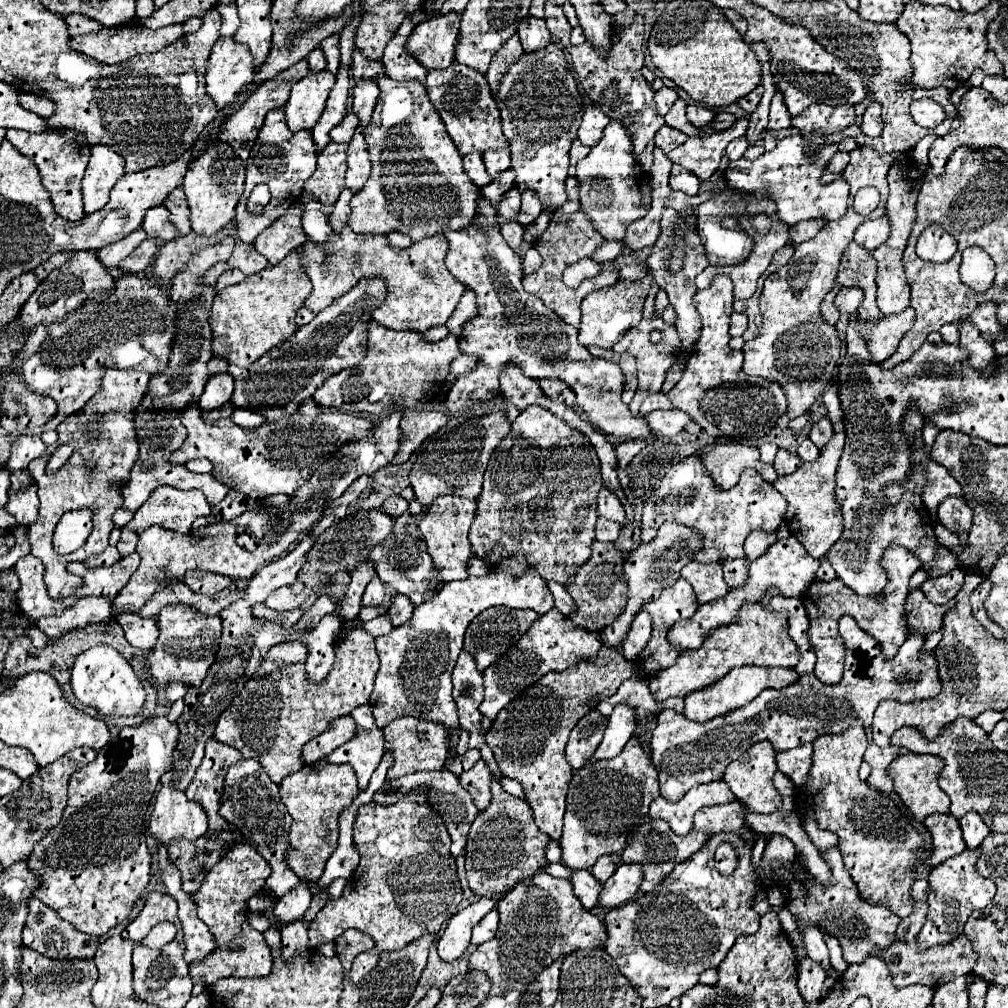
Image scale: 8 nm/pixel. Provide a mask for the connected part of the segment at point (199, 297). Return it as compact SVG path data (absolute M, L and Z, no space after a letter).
M226 237L214 246L200 249L194 253L194 257L186 261L182 273L174 277L174 287L170 287L170 301L178 307L176 337L174 337L174 345L172 345L172 353L170 353L170 361L166 369L150 377L148 393L142 399L142 405L134 411L134 427L136 427L136 435L140 443L140 453L132 467L130 479L126 487L122 489L124 509L136 511L150 497L150 493L160 485L170 485L182 491L200 489L212 507L218 505L229 491L226 485L222 485L208 473L198 475L188 471L182 465L170 465L168 455L176 451L186 439L186 427L182 425L182 409L186 409L186 405L192 405L200 399L204 385L210 379L208 361L214 357L214 353L212 353L212 329L208 327L208 315L210 315L210 305L214 301L216 289L212 285L202 285L202 277L211 266L228 260L233 249L232 237Z

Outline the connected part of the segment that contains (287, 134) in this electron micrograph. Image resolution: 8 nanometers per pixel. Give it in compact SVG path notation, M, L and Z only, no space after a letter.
M272 109L266 115L266 121L258 133L258 139L256 139L250 159L248 159L246 183L244 183L244 193L240 197L240 207L244 205L244 201L248 199L252 187L256 183L266 183L270 187L274 203L270 207L270 215L268 217L260 215L260 219L266 219L266 225L272 223L288 207L292 207L298 201L304 181L314 173L314 169L316 169L316 147L310 137L310 131L298 131L298 133L290 131L286 125L286 119L284 119L284 109Z

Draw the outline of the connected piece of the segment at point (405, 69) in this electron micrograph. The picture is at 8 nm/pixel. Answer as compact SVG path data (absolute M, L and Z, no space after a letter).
M412 15L406 17L406 21L396 29L396 35L390 39L382 55L386 75L396 81L406 81L406 79L418 79L422 83L426 81L428 69L422 69L422 65L418 65L418 61L414 61L414 57L406 51L406 41L412 35L414 27L416 25L412 23Z

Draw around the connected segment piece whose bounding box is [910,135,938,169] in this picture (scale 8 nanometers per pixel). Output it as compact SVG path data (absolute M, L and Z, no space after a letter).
M926 135L924 139L920 139L918 141L918 145L910 151L910 157L916 161L916 165L918 167L928 167L928 149L930 149L930 145L932 145L932 141L934 139L938 139L938 135Z

